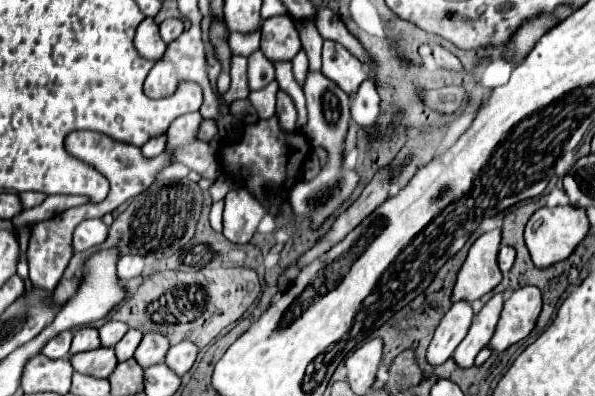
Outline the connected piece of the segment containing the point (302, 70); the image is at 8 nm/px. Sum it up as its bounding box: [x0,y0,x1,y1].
[292,50,308,86]

